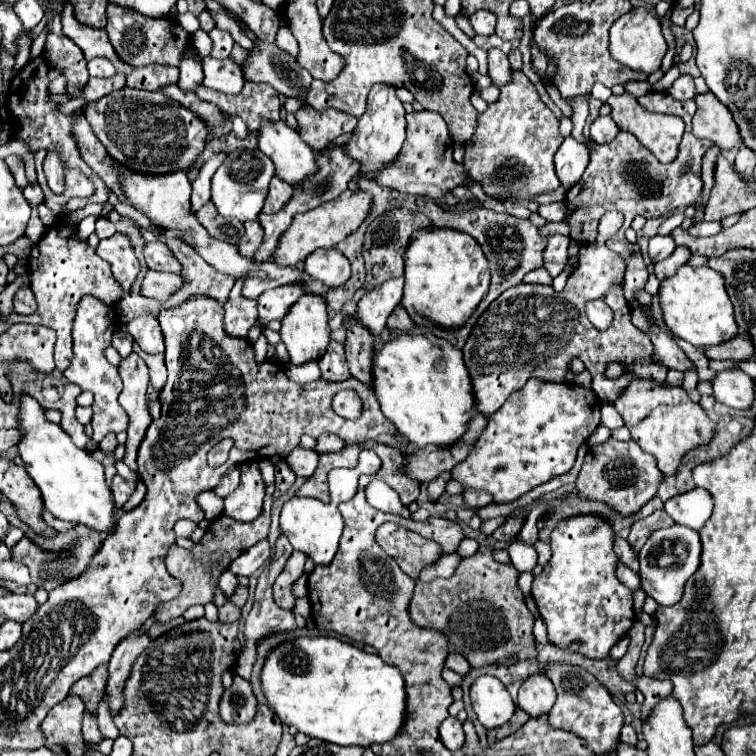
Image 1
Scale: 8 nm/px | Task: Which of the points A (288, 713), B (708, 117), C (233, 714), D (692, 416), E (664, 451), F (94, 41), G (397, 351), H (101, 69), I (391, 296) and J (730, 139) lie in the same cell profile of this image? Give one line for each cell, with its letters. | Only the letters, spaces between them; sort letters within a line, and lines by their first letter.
A
B J
C
D E
F
G
H
I

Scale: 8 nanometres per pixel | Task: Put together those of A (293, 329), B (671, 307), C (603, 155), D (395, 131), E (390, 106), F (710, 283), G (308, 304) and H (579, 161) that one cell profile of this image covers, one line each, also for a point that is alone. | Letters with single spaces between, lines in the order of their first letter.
A G
B F
C
D E
H

